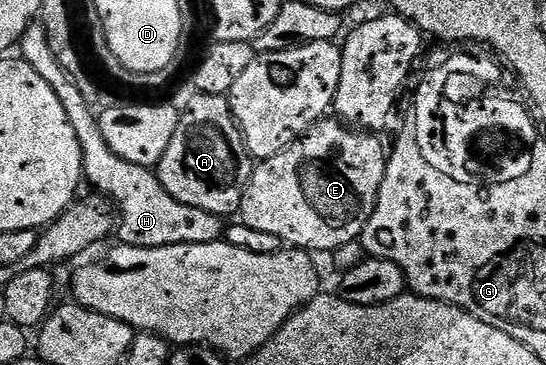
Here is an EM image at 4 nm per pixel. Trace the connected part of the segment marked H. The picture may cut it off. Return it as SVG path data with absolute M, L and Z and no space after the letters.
M33 23L20 36L19 49L19 60L24 61L30 67L34 67L34 71L38 71L38 75L42 75L42 79L46 79L46 83L50 83L50 87L54 91L54 95L58 95L62 107L66 107L66 119L70 123L70 127L74 127L74 135L78 135L78 143L82 147L82 159L84 160L83 180L87 184L89 181L96 188L93 190L114 206L115 212L118 214L119 244L153 249L154 247L170 247L171 245L214 243L225 236L225 218L214 215L210 211L202 211L202 207L186 207L186 203L178 203L178 199L174 199L174 195L170 195L166 191L166 187L162 187L160 178L156 176L152 169L130 163L126 159L114 155L114 151L110 151L110 147L106 147L106 139L102 139L102 131L100 130L97 114L86 103L82 91L78 91L76 80L70 75L66 75L62 63L58 63L58 59L54 59L54 53L50 51L50 39L46 39L46 31L43 25Z

